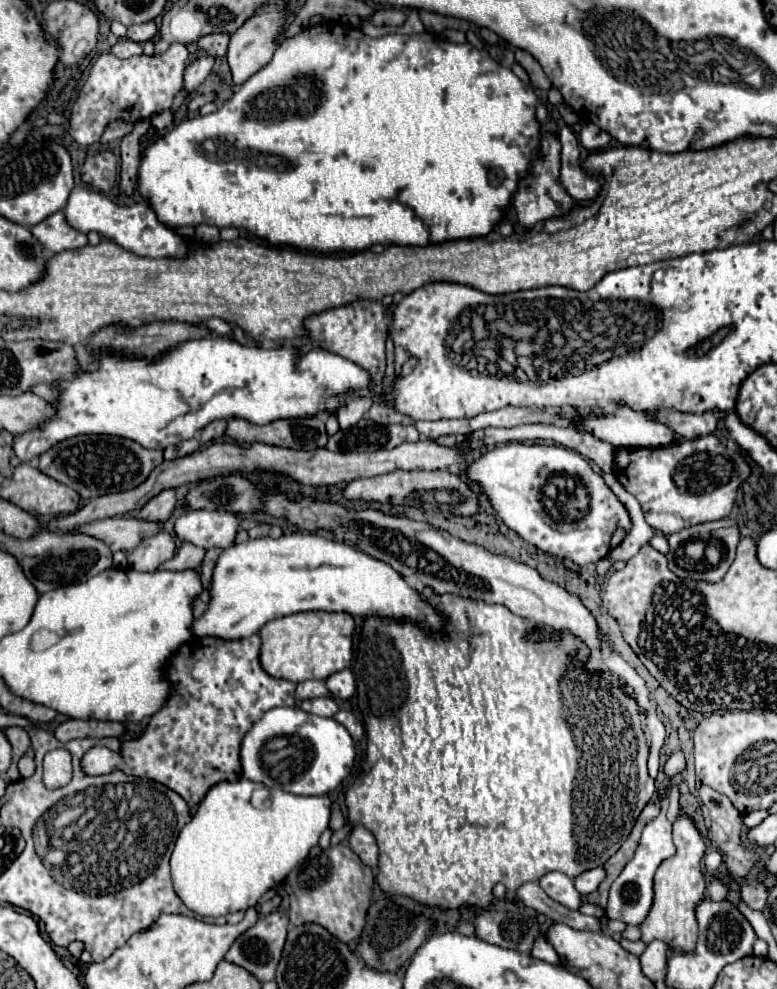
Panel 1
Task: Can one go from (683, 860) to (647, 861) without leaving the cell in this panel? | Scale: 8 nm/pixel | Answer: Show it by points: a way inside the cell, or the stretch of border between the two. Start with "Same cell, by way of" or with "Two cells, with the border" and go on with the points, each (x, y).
Two cells, with the border (639, 926), (648, 916), (648, 911), (653, 903), (653, 878), (655, 877), (655, 872), (666, 859), (676, 854), (676, 846), (673, 842), (673, 822)

